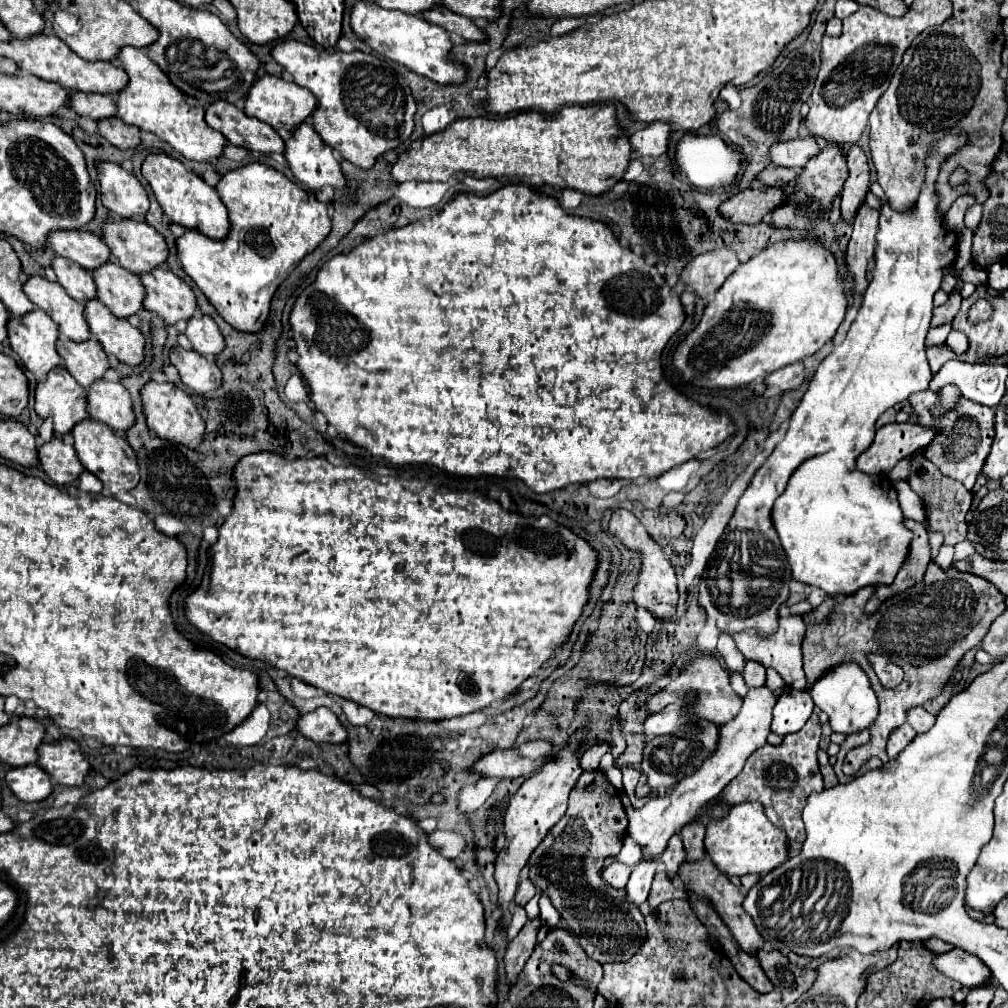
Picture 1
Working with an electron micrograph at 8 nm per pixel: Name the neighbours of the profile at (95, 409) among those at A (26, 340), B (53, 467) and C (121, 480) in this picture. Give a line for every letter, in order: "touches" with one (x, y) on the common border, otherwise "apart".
A: apart
B: apart
C: touches (102, 423)

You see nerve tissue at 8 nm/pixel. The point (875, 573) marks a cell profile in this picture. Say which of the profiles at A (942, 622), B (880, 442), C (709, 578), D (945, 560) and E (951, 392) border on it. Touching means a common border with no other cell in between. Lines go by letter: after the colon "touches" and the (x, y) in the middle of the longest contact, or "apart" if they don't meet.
A: touches (854, 592)
B: touches (870, 473)
C: touches (784, 490)
D: apart
E: apart

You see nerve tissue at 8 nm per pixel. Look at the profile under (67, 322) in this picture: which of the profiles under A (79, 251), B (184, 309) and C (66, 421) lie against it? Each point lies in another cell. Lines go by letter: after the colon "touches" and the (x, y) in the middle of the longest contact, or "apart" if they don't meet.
A: apart
B: apart
C: apart

